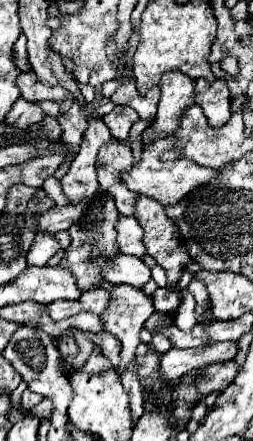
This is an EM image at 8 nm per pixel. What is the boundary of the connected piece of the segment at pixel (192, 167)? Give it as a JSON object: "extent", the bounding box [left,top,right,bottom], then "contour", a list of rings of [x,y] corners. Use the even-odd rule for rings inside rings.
{"extent":[119,139,219,205],"contour":[[[155,139],[155,143],[147,143],[143,145],[143,153],[139,163],[133,163],[133,167],[129,171],[119,173],[119,179],[127,185],[129,191],[137,193],[137,195],[145,195],[151,197],[155,201],[159,201],[161,205],[173,205],[179,203],[179,199],[183,199],[183,195],[187,195],[193,187],[199,187],[201,183],[209,183],[213,181],[219,173],[209,169],[209,167],[201,167],[189,159],[175,159],[175,161],[161,161],[159,155],[167,149],[171,149],[175,143],[175,139]]]}

